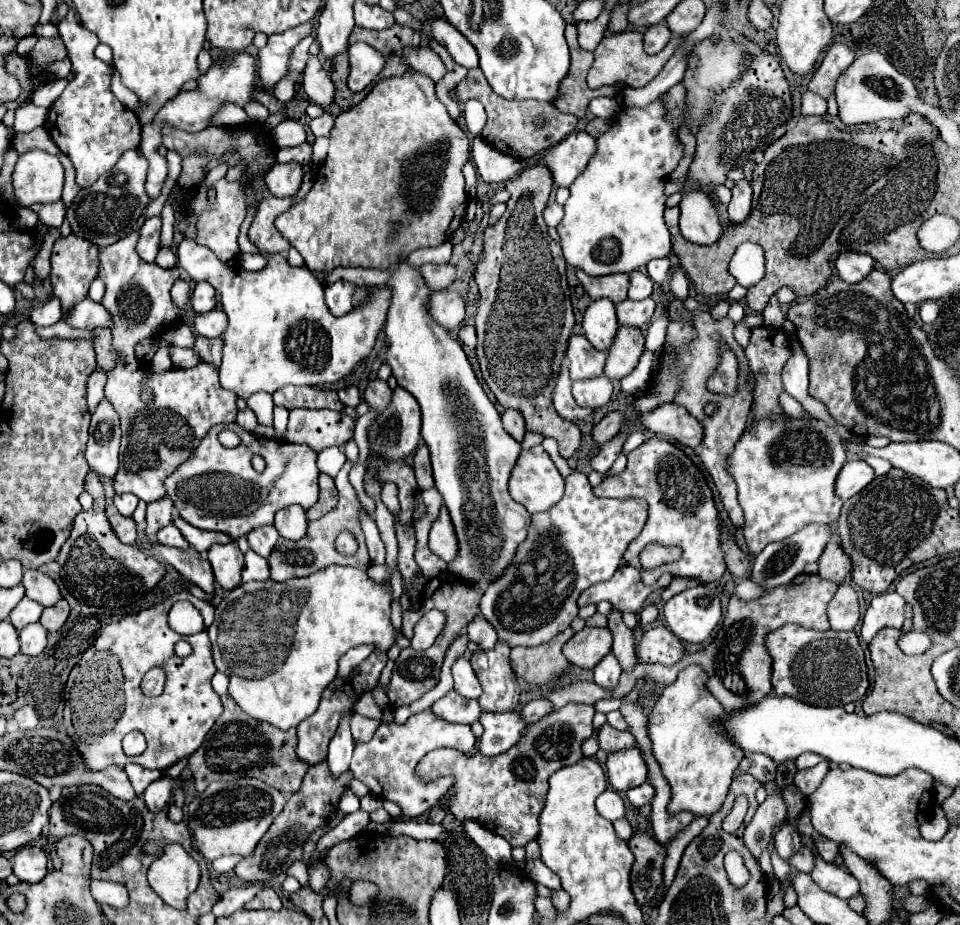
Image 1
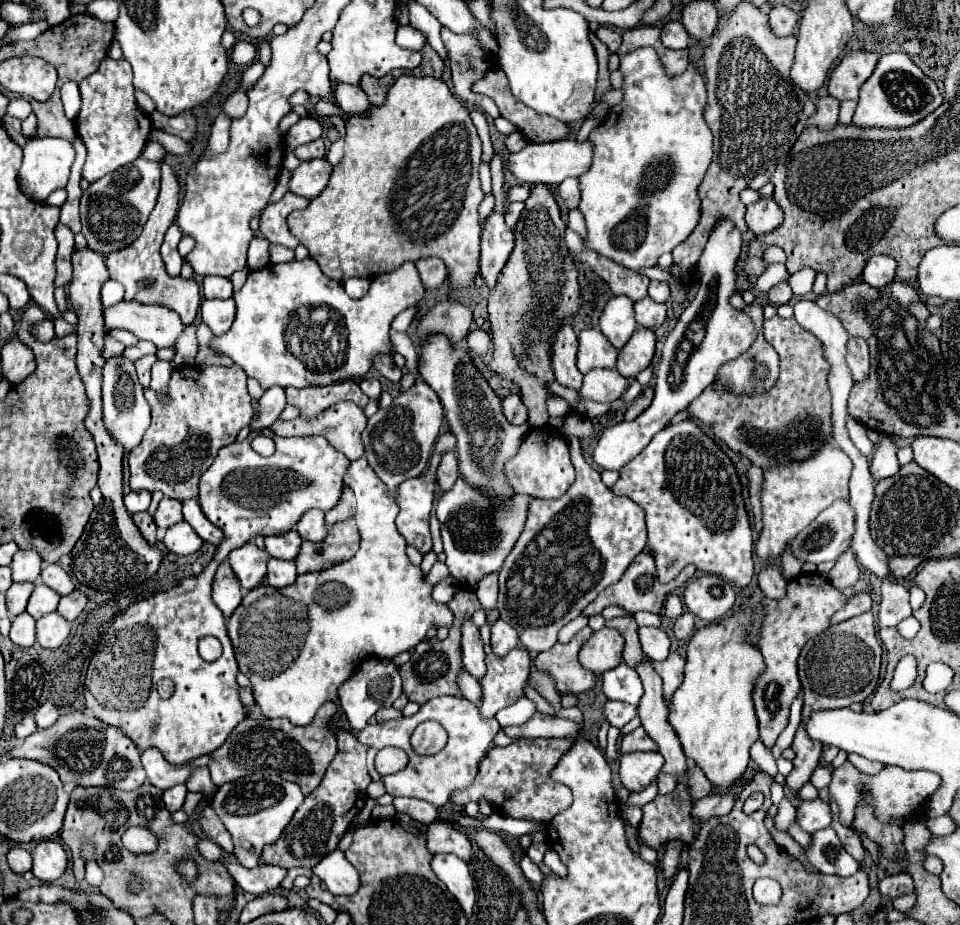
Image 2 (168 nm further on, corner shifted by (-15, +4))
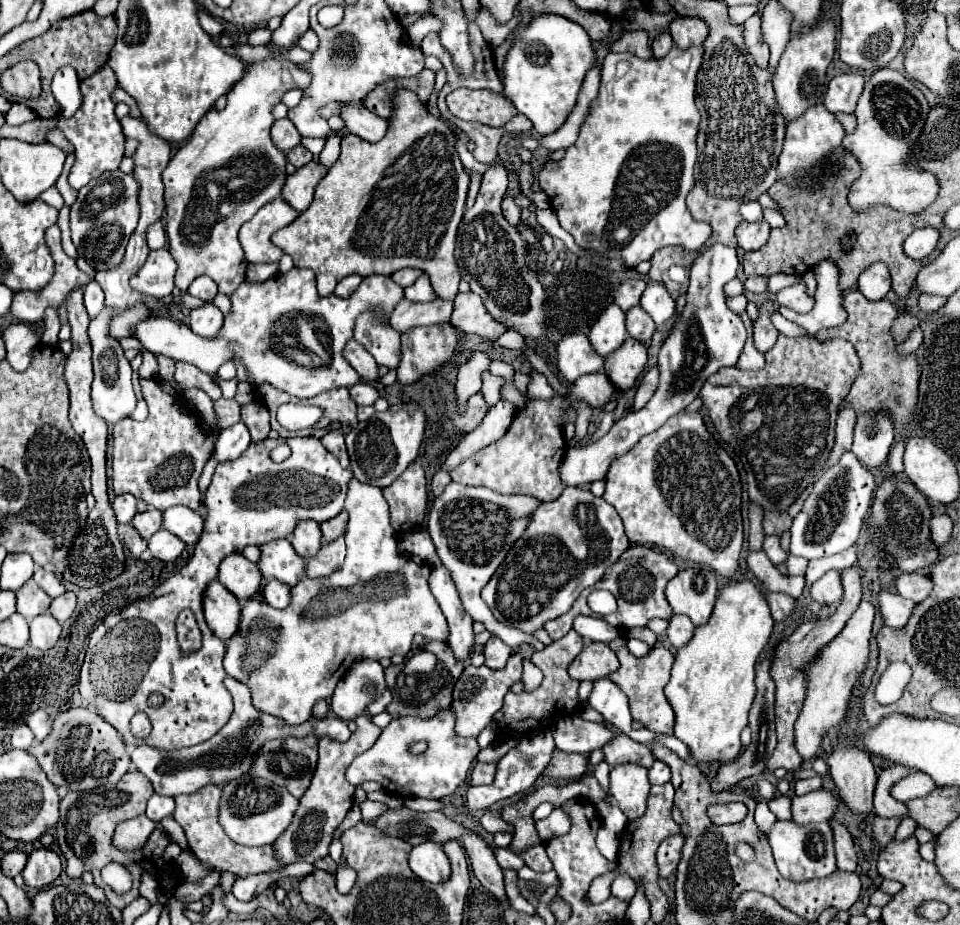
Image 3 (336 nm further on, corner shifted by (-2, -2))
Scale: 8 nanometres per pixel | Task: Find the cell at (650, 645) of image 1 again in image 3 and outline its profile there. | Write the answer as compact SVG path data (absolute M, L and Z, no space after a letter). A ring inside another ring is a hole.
M674 615L674 617L670 619L668 639L670 639L670 643L672 643L676 649L680 649L680 647L684 647L684 645L692 639L694 629L696 629L696 625L694 625L686 615Z

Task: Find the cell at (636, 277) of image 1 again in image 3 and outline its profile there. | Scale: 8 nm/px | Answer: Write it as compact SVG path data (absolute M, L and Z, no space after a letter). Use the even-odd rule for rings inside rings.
M650 283L642 295L640 305L654 319L658 329L674 317L674 305L676 303L662 283Z

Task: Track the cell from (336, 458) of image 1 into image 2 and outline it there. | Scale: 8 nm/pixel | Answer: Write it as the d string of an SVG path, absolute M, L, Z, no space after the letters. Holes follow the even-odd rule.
M365 457L349 463L345 483L357 497L355 519L361 531L359 551L349 561L329 569L297 575L295 583L283 589L271 589L271 585L261 583L243 597L239 609L227 619L227 633L235 649L239 671L249 677L255 703L267 719L287 717L293 725L309 725L323 703L337 703L337 689L351 677L365 657L393 659L397 653L409 651L423 641L429 627L453 623L453 613L447 605L431 599L433 587L425 583L421 569L405 555L407 543L395 527L399 507L385 495L383 483L375 477Z

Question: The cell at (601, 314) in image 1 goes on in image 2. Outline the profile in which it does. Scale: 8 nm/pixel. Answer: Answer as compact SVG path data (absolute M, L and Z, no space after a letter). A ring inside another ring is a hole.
M611 297L601 313L599 325L613 347L621 349L635 331L633 301L629 297Z

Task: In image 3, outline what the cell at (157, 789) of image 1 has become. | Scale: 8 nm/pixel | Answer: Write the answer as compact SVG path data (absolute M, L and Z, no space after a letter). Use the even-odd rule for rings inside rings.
M154 795L150 801L148 801L148 807L146 807L146 815L158 823L160 819L168 817L174 813L174 799L172 797L162 797L162 795Z

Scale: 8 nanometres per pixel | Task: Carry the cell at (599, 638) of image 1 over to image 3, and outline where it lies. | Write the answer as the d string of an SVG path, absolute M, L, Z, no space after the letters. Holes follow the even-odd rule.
M590 643L568 667L568 675L576 681L602 679L620 667L616 653L606 643Z

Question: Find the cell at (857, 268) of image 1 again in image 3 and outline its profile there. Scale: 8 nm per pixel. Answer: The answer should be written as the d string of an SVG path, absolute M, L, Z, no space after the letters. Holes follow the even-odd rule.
M874 263L868 267L868 271L864 271L858 279L858 289L862 291L862 295L866 295L866 299L870 301L878 301L884 299L890 291L890 273L888 267L884 263Z

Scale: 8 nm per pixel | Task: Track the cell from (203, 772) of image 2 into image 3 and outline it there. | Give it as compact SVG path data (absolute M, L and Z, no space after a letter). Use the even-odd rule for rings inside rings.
M204 787L202 791L194 795L178 795L176 797L176 811L174 819L182 825L190 853L204 863L206 867L214 871L230 871L236 877L248 877L248 875L258 875L258 873L272 873L282 867L286 867L282 861L274 857L274 847L272 845L262 845L262 847L244 847L234 843L218 823L218 811L220 811L220 797L222 789L220 787Z

